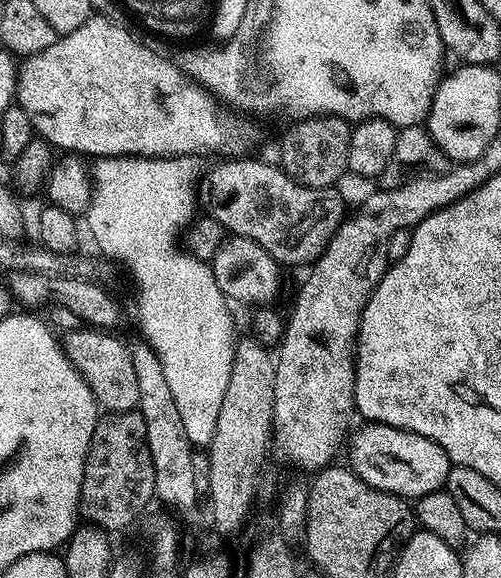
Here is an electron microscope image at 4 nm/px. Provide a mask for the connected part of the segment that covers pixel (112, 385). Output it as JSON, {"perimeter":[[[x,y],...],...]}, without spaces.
{"perimeter":[[[80,329],[64,332],[60,345],[70,365],[81,374],[83,381],[87,381],[102,412],[131,411],[138,406],[138,378],[126,340],[116,339],[105,329]]]}

